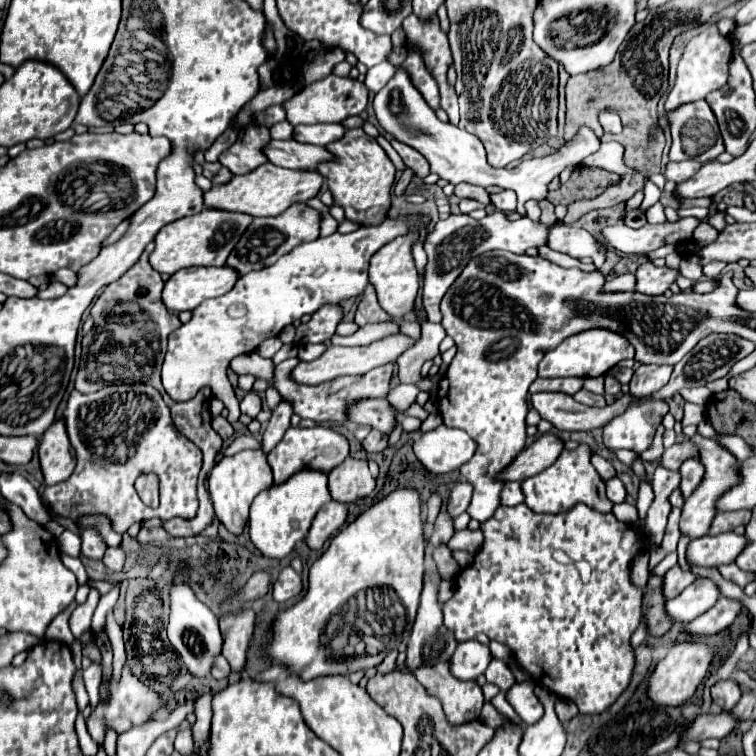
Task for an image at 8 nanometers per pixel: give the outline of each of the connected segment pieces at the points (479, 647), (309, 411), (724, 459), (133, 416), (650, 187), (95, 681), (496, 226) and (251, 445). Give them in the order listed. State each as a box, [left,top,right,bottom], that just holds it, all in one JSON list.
[[449,640,491,680],[271,358,396,424],[679,434,739,538],[43,384,201,534],[641,178,661,210],[83,663,101,709],[421,212,547,322],[224,435,261,456]]

